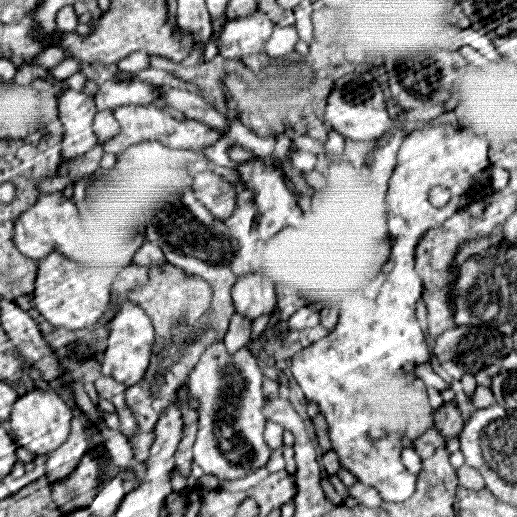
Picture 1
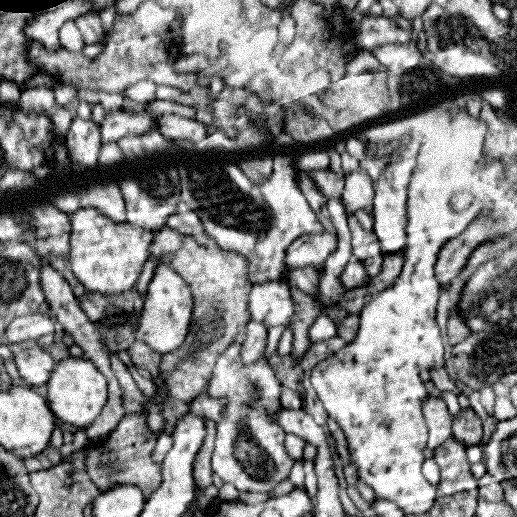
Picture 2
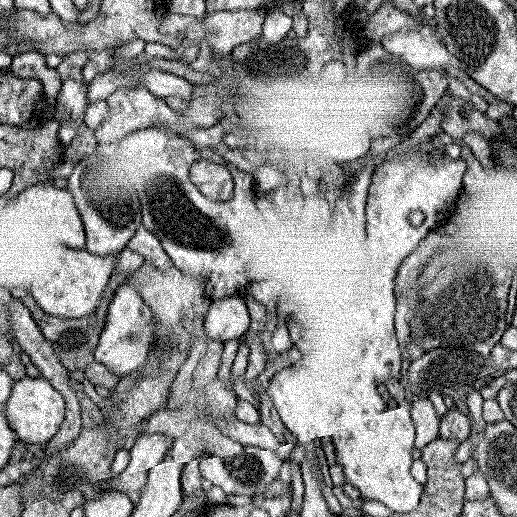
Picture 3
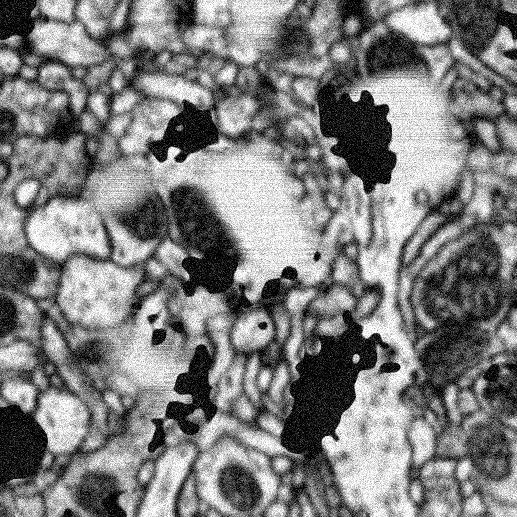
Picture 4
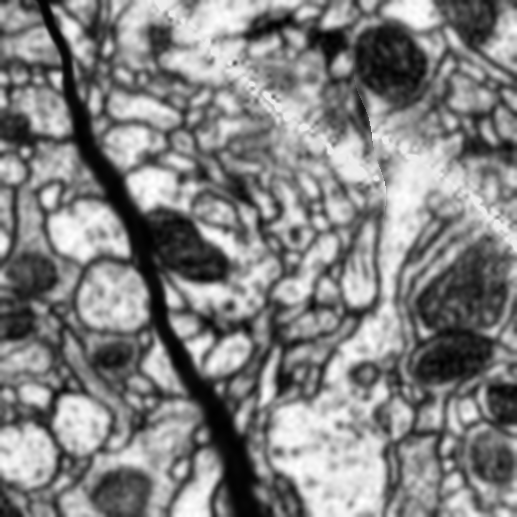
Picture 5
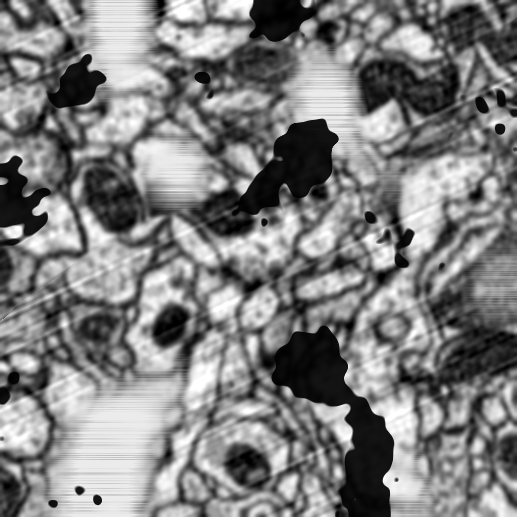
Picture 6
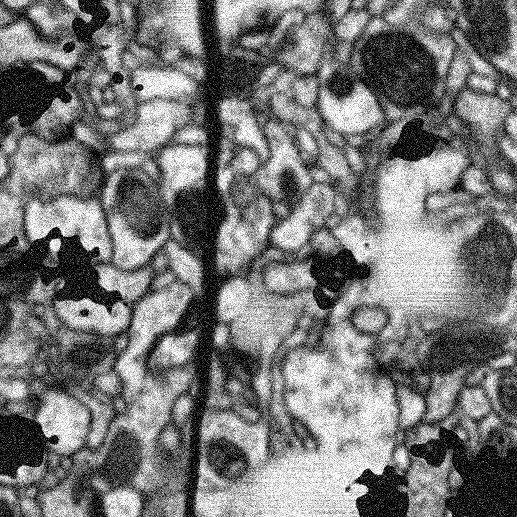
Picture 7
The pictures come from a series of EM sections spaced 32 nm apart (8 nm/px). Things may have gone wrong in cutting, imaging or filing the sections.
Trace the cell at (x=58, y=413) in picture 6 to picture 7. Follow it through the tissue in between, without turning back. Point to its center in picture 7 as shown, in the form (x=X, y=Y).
(x=64, y=424)

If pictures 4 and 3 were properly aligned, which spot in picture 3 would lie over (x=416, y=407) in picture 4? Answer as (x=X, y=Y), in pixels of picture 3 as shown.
(x=390, y=396)

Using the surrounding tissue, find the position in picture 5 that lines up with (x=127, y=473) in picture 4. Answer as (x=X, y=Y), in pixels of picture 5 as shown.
(x=156, y=472)

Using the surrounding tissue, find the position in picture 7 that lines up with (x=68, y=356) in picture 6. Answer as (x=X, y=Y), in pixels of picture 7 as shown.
(x=57, y=384)

